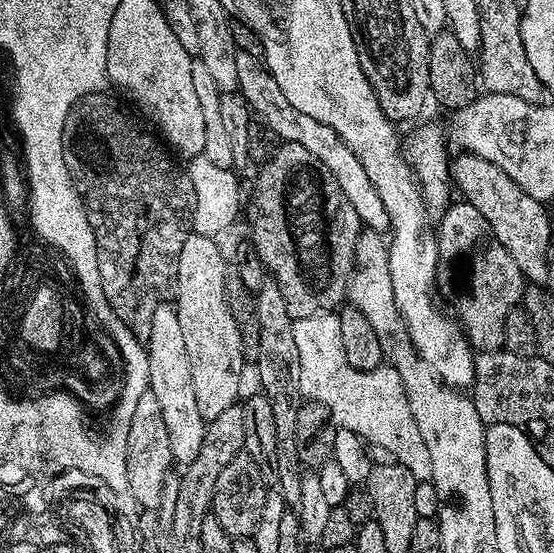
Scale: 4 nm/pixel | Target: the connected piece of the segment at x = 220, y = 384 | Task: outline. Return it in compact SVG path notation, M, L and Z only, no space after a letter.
M191 232L187 240L183 240L183 248L175 259L175 305L179 324L183 327L187 360L191 360L191 384L195 387L195 401L199 407L199 416L203 416L206 423L213 422L215 416L227 412L227 408L238 405L242 397L241 373L247 365L239 328L227 304L227 258L221 255L217 242L216 237Z

